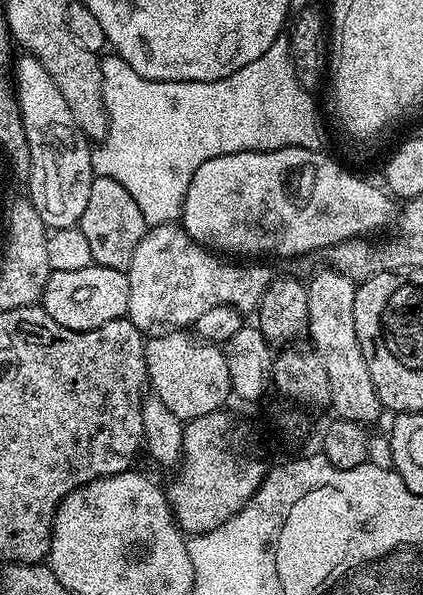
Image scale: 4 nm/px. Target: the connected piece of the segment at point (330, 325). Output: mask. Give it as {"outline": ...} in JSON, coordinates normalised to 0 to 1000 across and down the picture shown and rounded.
{"outline":[[[771,447],[759,450],[740,464],[740,472],[728,472],[726,477],[726,521],[730,523],[730,548],[726,553],[728,570],[740,570],[735,576],[738,590],[747,592],[749,600],[764,608],[764,622],[773,622],[773,642],[783,642],[783,684],[790,686],[794,697],[809,706],[837,706],[851,713],[872,716],[879,714],[879,706],[891,697],[905,692],[901,677],[896,676],[896,662],[887,662],[887,642],[877,642],[877,622],[868,622],[868,608],[858,602],[858,588],[849,582],[849,568],[839,561],[839,528],[835,526],[835,516],[839,514],[839,494],[844,492],[837,472],[827,466],[818,464],[813,457],[799,457],[794,450],[785,447]]]}

